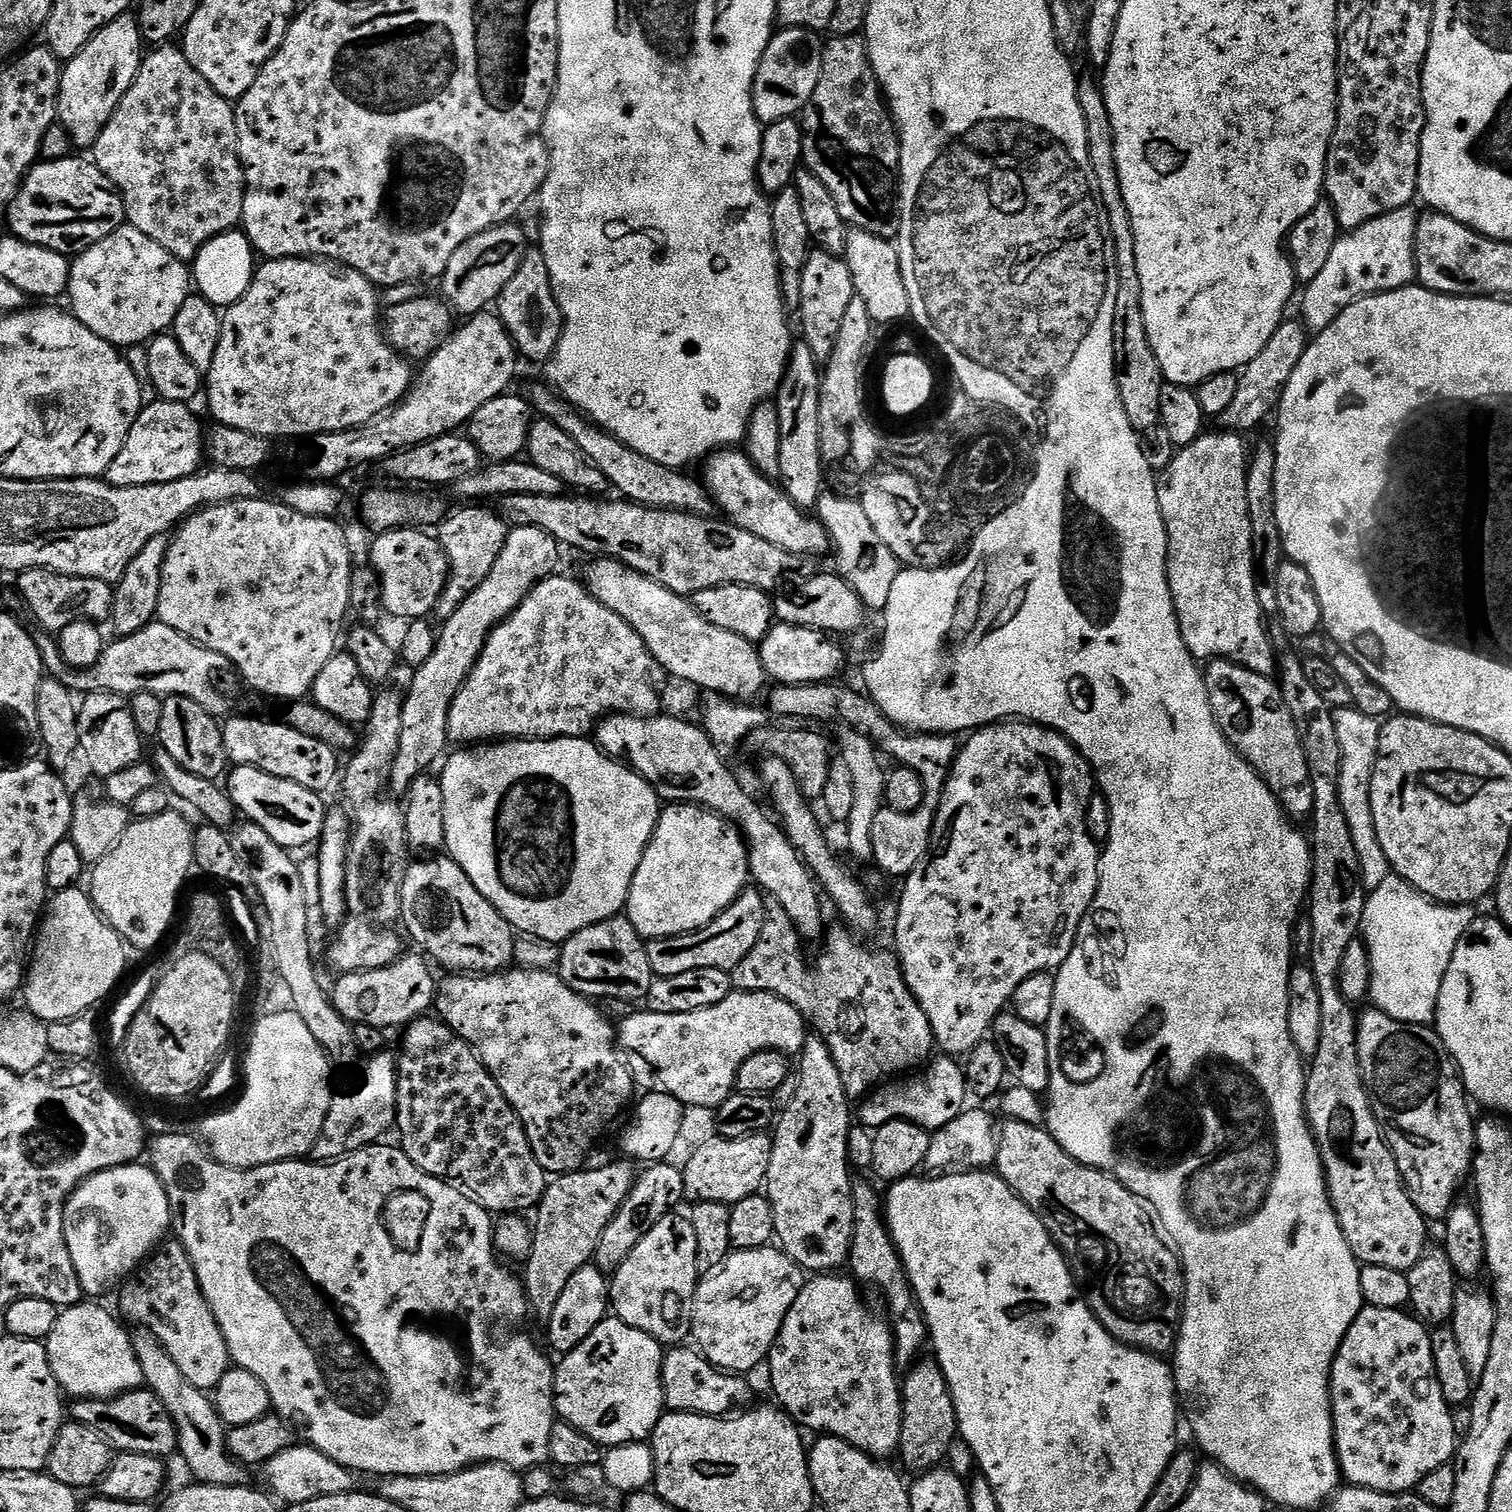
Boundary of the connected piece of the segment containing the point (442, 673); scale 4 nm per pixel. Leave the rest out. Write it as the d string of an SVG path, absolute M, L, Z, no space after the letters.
M534 526L512 528L502 554L498 554L498 562L494 562L494 570L486 574L486 582L482 582L474 594L467 596L458 610L454 610L454 614L446 617L441 623L444 625L439 625L434 654L430 654L429 660L411 673L412 685L404 696L402 742L398 742L398 754L392 767L390 788L393 793L407 793L408 787L425 775L436 759L439 761L445 755L444 747L449 747L450 744L450 708L460 687L468 681L468 675L474 670L486 646L488 635L503 620L507 620L514 610L518 610L518 606L536 584L557 571L556 563L560 560L560 552L561 544L546 530Z

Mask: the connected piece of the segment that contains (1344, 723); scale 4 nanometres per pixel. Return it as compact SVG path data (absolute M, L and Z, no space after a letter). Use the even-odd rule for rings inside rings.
M1354 707L1333 709L1332 717L1338 733L1339 744L1343 750L1343 766L1337 780L1339 801L1349 823L1354 850L1358 853L1360 881L1365 891L1372 891L1382 886L1382 882L1392 874L1389 859L1382 851L1374 829L1373 810L1370 807L1370 784L1373 781L1374 762L1377 761L1378 738L1381 721L1377 717L1362 714Z

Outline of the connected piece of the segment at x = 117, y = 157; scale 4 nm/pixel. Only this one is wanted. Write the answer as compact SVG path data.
M156 46L141 59L140 69L130 90L126 90L126 94L122 98L122 102L118 102L110 122L106 122L102 134L98 134L98 142L94 142L90 156L98 166L98 170L102 170L102 174L106 174L106 178L110 178L110 182L114 182L114 186L122 194L125 221L131 227L142 230L142 234L146 234L146 238L154 238L154 242L158 242L158 246L162 246L162 250L170 250L170 254L174 258L185 262L195 261L203 244L210 242L215 236L221 236L224 232L233 231L242 221L244 167L240 165L240 155L238 154L238 126L236 125L236 110L233 101L222 98L222 94L218 94L218 90L214 90L214 86L210 86L210 82L206 82L206 78L202 78L202 74L198 74L198 70L194 70L194 66L190 66L190 58L186 58L183 47Z

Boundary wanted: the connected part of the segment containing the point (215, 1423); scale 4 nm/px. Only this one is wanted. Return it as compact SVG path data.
M136 1328L131 1333L132 1345L138 1358L138 1366L142 1366L144 1384L147 1391L153 1392L166 1406L170 1418L176 1427L176 1442L178 1456L184 1459L184 1464L193 1472L195 1479L201 1484L217 1484L218 1486L234 1486L235 1488L247 1485L249 1469L233 1456L228 1454L226 1443L226 1425L216 1412L216 1405L202 1391L193 1386L178 1370L178 1362L144 1328Z

